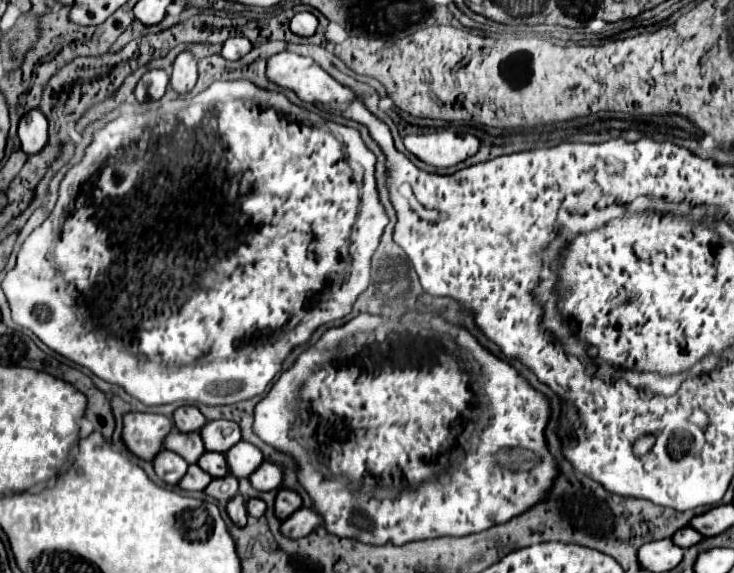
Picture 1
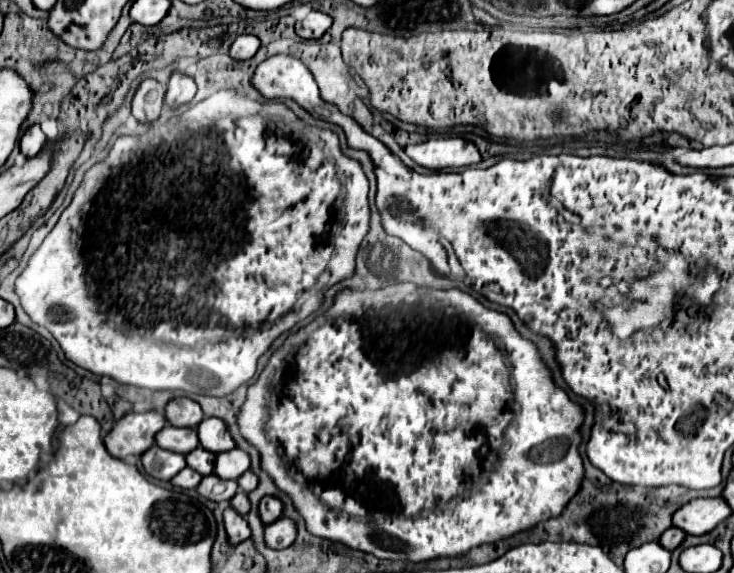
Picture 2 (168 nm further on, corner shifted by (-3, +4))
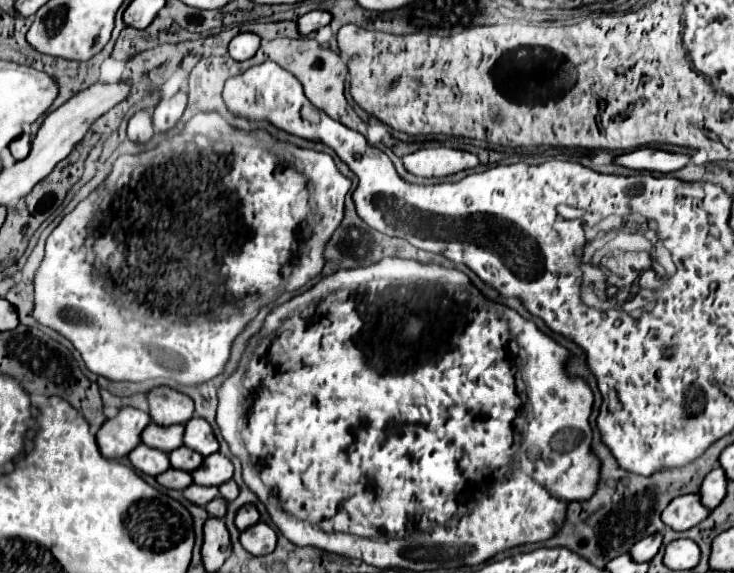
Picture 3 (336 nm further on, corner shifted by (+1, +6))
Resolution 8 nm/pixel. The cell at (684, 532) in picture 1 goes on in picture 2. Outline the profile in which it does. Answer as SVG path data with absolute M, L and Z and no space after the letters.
M671 527L671 529L665 531L665 535L659 537L659 543L661 543L665 549L673 551L673 549L677 549L677 547L683 543L685 537L687 537L685 531L681 531L681 529L677 529L677 527Z

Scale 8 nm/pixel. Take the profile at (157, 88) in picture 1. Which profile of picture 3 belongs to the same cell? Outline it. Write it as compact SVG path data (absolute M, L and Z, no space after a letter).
M145 111L135 113L129 119L129 127L127 127L127 137L133 143L147 143L153 137L153 125L151 125L151 117Z

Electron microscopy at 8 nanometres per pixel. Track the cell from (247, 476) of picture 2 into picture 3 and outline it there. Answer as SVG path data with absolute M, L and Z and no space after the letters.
M227 481L223 485L219 485L219 495L225 499L225 501L233 501L237 495L239 495L239 487L235 485L235 481Z

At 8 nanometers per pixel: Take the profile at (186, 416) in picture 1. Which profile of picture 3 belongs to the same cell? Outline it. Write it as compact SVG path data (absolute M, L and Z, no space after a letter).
M155 387L147 393L149 415L157 425L187 423L193 417L193 401L185 393L171 387Z

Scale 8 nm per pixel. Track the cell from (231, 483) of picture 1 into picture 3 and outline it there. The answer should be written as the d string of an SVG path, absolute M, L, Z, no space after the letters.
M189 485L185 491L183 491L183 497L195 505L207 505L209 501L213 501L215 497L219 495L219 489L217 487L201 487L201 485Z

